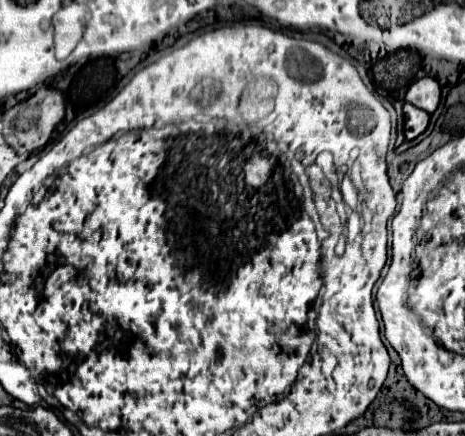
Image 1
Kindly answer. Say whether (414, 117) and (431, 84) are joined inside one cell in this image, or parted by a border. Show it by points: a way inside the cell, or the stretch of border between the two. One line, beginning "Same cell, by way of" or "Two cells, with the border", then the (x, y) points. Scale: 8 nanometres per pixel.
Two cells, with the border (405, 101), (413, 104), (413, 106), (416, 106), (417, 108), (421, 108), (421, 110), (425, 110), (425, 112), (428, 112), (430, 115)

